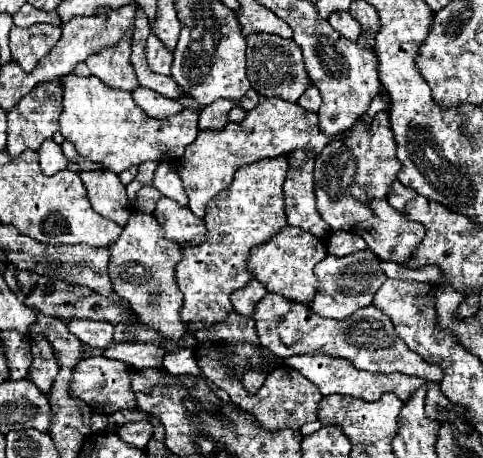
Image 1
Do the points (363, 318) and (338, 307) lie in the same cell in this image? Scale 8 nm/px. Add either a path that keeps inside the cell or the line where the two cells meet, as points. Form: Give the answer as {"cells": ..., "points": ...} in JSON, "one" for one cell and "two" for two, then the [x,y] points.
{"cells":"two","points":[[306,305],[312,313],[318,314],[320,317],[340,320],[349,317],[354,311],[372,304]]}

